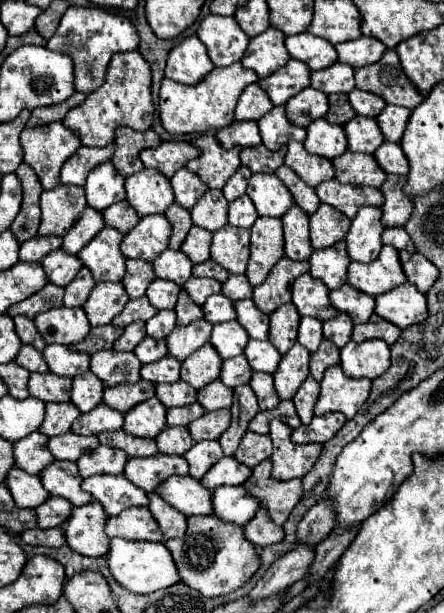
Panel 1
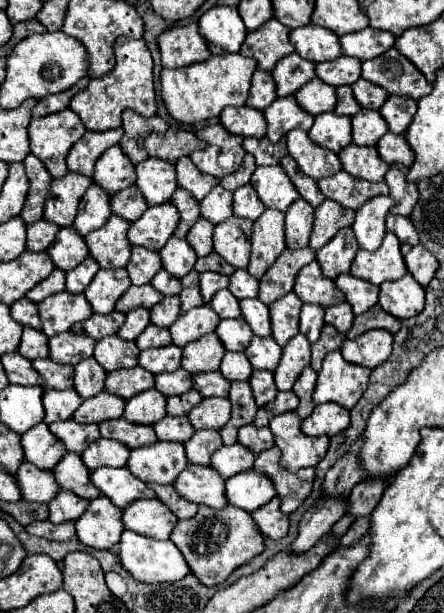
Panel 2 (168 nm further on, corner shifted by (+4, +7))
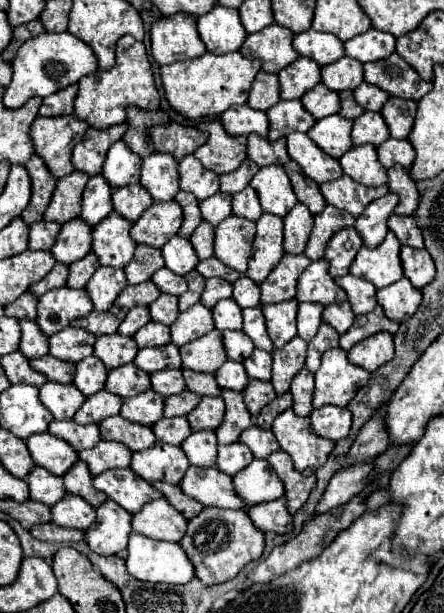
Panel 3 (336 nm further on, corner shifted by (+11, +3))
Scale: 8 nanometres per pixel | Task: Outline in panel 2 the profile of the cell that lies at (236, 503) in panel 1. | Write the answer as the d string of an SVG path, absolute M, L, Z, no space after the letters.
M255 468L227 478L225 492L229 504L239 506L247 512L265 506L277 494L271 484L271 478L263 476L261 472L255 472Z

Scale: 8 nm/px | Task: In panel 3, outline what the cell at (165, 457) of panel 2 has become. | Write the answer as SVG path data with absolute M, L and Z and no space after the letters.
M156 442L148 450L134 452L130 462L130 468L150 484L158 480L178 484L188 466L190 462L180 446L168 446L162 442Z

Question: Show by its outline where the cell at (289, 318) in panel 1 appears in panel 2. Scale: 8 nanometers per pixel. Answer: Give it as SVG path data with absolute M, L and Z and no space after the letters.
M289 292L287 296L279 298L269 306L271 310L271 328L273 338L281 346L285 346L295 334L299 334L299 310L303 302L295 292Z

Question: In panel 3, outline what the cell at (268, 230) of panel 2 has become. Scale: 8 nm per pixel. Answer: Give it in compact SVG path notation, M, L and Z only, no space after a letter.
M264 212L256 222L256 238L252 244L252 258L248 262L246 276L260 284L282 256L282 218Z

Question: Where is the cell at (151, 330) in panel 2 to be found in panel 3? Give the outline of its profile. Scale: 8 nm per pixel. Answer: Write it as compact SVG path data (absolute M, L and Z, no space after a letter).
M148 322L142 326L136 334L134 340L138 348L148 348L148 346L164 346L170 342L170 328L158 322Z

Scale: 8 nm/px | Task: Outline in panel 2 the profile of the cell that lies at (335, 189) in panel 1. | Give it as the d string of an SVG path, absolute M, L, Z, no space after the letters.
M345 170L337 172L335 176L321 178L319 190L325 194L325 198L337 200L343 208L361 208L367 200L379 194L389 194L389 188L385 182L367 182L361 178L353 178Z

